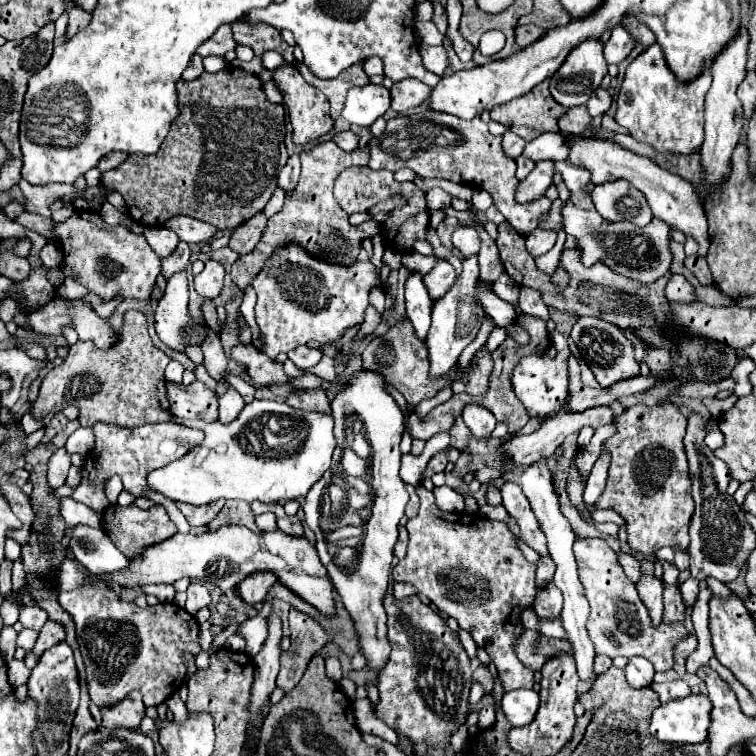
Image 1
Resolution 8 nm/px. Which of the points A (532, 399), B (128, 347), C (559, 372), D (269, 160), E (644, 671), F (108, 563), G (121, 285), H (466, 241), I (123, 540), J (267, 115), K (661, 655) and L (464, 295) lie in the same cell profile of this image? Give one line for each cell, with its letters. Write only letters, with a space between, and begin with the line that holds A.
A C
B
D J
E
F
G
H
I
K
L

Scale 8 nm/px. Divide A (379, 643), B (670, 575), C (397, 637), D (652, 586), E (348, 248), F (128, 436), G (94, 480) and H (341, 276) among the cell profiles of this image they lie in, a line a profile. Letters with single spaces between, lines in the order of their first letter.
A
B
C
D
E
F G
H

